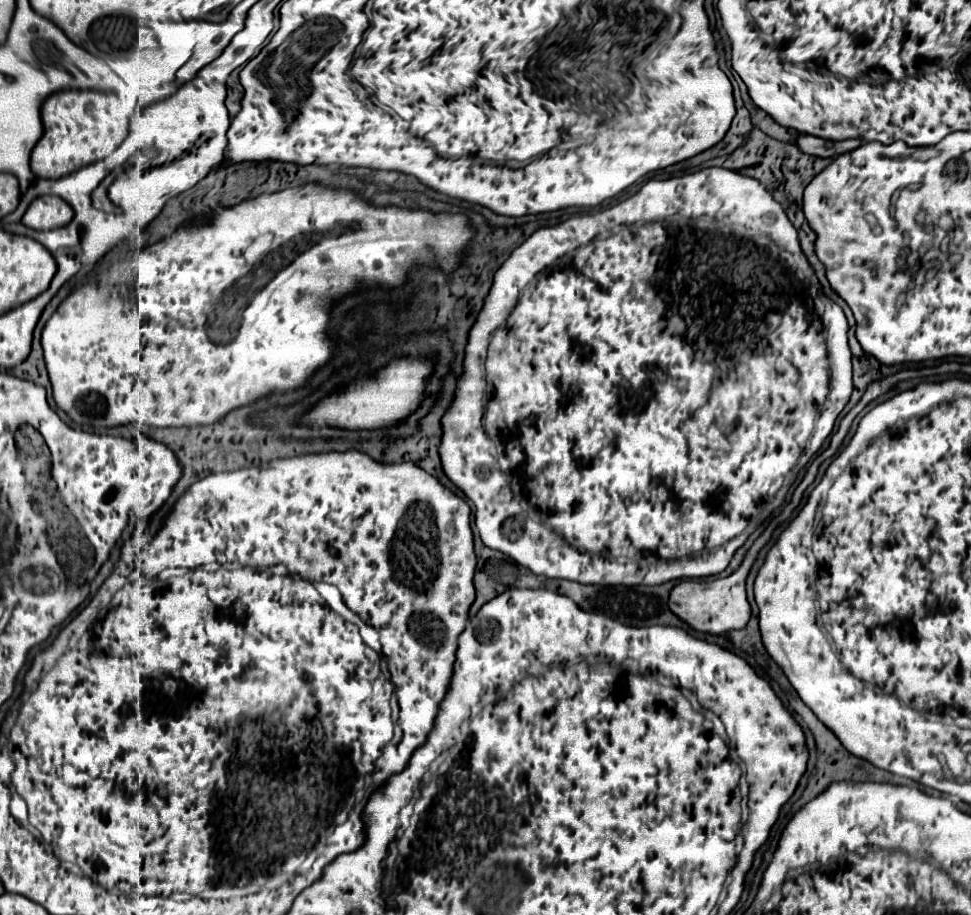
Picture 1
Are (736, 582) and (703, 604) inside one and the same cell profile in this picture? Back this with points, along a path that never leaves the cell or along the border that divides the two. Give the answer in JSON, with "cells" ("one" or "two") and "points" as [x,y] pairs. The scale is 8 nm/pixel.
{"cells":"one","points":[[717,590]]}

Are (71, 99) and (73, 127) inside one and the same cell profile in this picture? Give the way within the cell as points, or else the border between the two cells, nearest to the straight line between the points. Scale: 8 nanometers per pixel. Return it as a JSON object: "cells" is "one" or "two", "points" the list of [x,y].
{"cells":"one","points":[[59,107]]}

